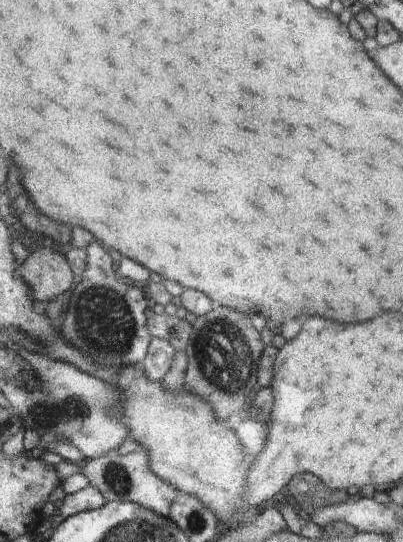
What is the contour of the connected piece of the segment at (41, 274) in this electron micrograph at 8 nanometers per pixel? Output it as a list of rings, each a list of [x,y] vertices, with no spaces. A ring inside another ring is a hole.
[[[49,242],[32,252],[27,259],[28,261],[24,260],[20,265],[18,273],[32,285],[36,298],[43,305],[76,286],[75,271],[67,255],[52,249]]]

